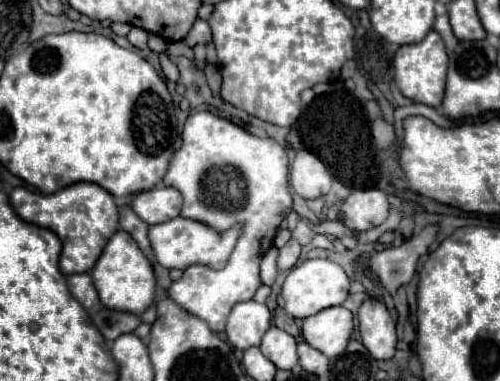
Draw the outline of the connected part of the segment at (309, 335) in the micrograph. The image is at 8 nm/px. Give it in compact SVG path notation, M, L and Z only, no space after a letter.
M344 306L326 308L314 316L308 316L302 324L304 340L328 358L336 358L346 350L352 330L352 312Z

